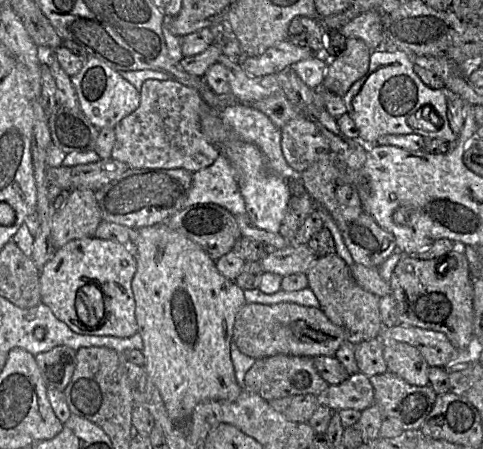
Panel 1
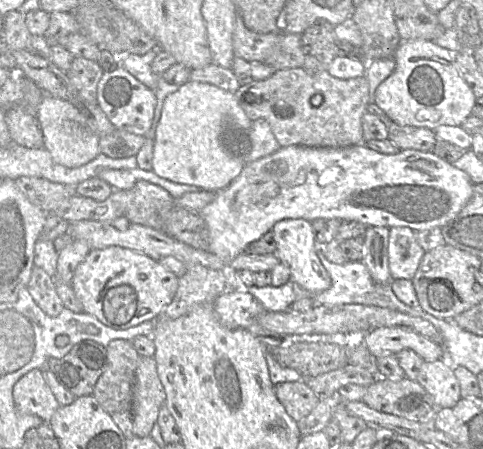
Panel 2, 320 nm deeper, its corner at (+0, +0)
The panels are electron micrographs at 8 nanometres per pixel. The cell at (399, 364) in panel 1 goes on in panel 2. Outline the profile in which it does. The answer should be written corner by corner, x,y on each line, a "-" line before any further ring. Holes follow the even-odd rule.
442,358
425,362
416,382
428,393
436,409
452,408
461,399
460,385
450,363

